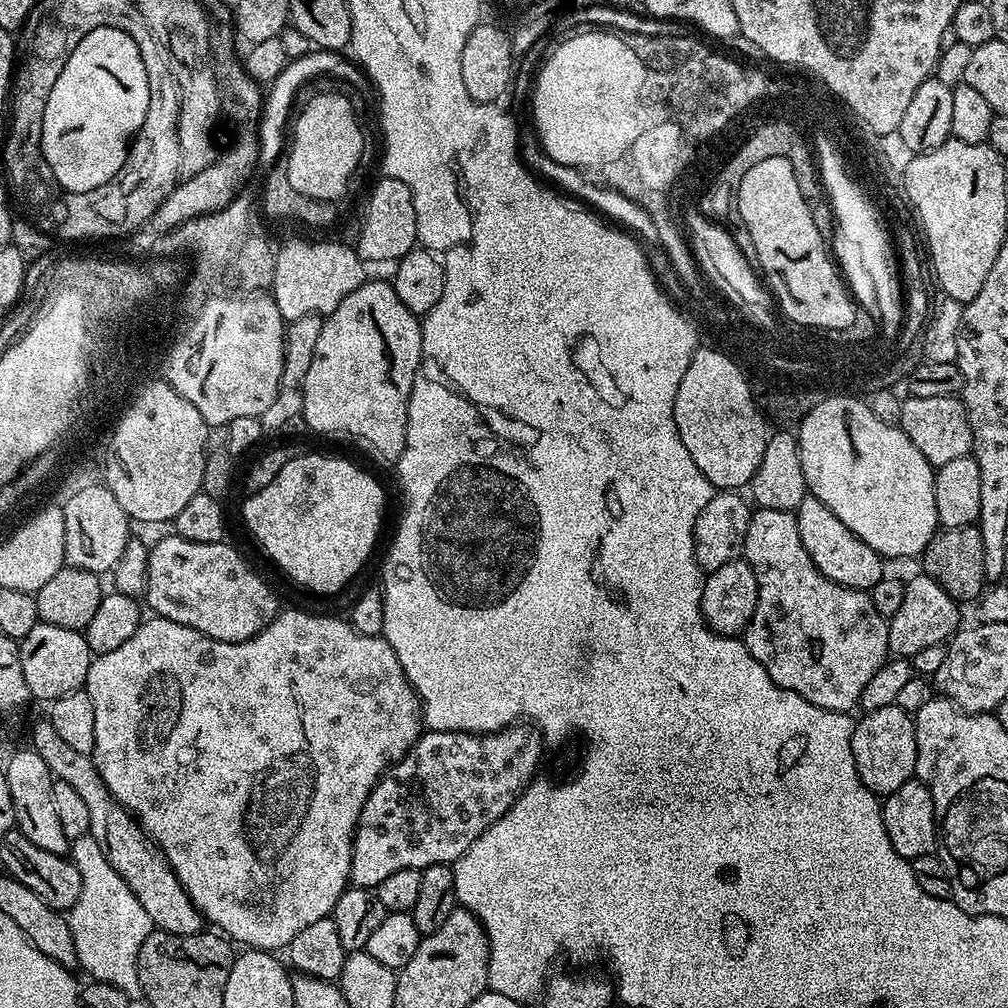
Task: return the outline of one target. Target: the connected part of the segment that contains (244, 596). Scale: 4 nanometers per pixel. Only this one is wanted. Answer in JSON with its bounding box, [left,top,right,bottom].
[143,534,276,642]

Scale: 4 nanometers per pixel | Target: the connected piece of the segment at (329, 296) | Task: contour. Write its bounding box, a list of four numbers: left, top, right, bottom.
[270,238,366,322]

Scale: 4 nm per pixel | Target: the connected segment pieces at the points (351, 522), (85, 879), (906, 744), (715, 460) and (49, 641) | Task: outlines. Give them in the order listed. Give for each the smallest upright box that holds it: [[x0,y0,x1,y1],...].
[[244,451,384,592],[67,835,154,998],[852,705,916,798],[676,352,766,490],[19,624,94,702]]

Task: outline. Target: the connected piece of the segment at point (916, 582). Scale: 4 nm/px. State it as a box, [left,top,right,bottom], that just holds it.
[888,574,961,658]

